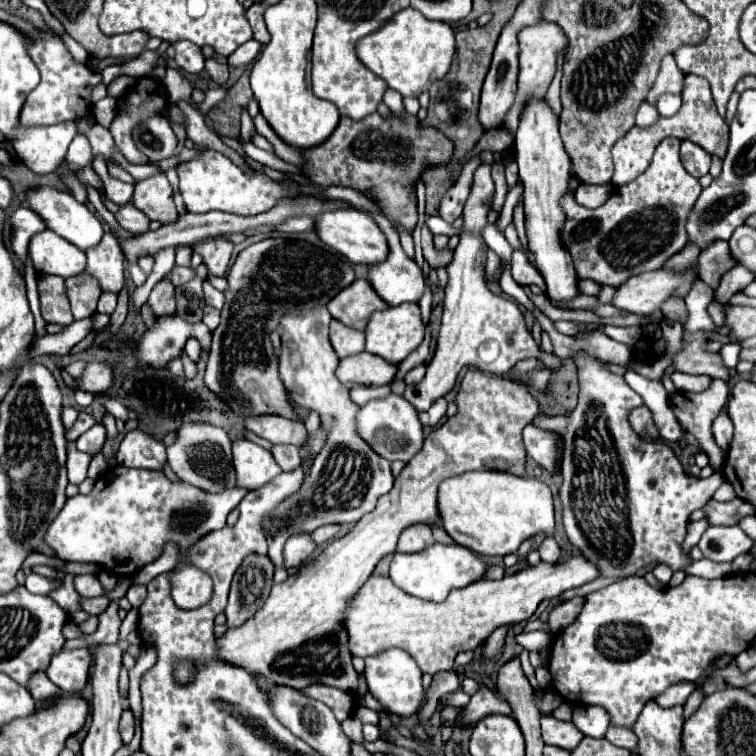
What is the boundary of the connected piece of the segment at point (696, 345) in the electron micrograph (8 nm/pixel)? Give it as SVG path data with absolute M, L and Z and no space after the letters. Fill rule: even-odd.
M693 332L693 334L683 334L685 346L683 350L673 358L673 366L679 372L687 372L687 374L707 374L711 378L729 378L727 368L723 366L719 354L713 352L705 352L703 342L707 340L707 336L703 336L701 332Z

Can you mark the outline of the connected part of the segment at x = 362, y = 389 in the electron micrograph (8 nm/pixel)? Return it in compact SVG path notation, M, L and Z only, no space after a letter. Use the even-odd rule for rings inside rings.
M391 384L389 386L379 386L379 388L369 388L369 386L353 386L351 388L351 400L357 402L359 406L363 406L367 400L371 398L385 398L385 394L391 392Z

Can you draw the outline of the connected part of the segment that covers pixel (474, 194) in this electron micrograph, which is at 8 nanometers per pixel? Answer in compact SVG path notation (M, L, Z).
M481 164L473 174L473 184L469 198L463 208L463 226L459 234L459 244L453 250L453 262L447 266L447 286L445 286L445 302L443 302L443 322L437 338L437 350L433 360L427 364L425 378L415 384L407 386L405 400L409 400L415 410L429 410L429 406L445 396L457 380L457 374L463 366L475 366L489 374L505 374L509 372L519 360L525 358L541 358L547 368L555 368L557 360L553 356L547 356L539 350L535 344L529 326L525 324L525 318L521 310L505 300L495 296L487 288L485 278L485 262L487 262L487 244L483 240L483 228L489 224L487 214L493 208L495 198L495 184L491 180L491 164Z

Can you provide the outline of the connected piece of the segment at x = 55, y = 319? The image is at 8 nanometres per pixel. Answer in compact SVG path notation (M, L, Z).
M39 276L39 300L41 300L41 316L45 318L47 324L69 326L73 322L63 278Z

